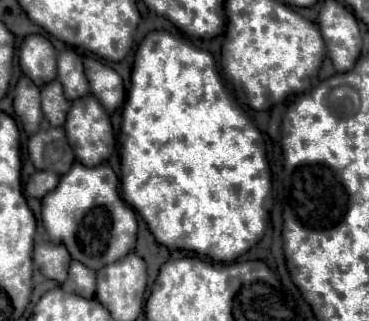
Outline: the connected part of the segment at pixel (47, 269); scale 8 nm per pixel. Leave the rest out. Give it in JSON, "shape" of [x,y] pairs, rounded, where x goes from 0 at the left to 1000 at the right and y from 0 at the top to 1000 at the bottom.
{"shape":[[[127,751],[127,757],[95,763],[89,819],[127,869],[149,869],[149,875],[171,882],[182,869],[192,794],[171,763],[149,763],[149,757]]]}

